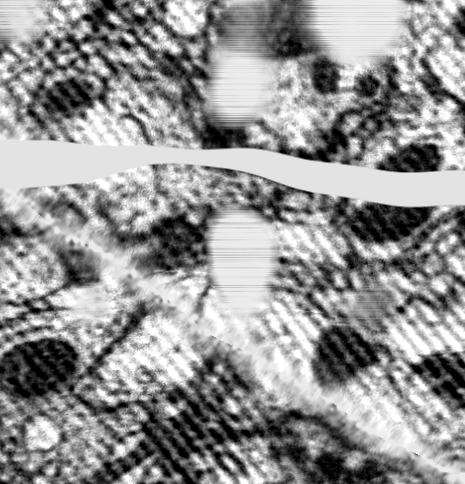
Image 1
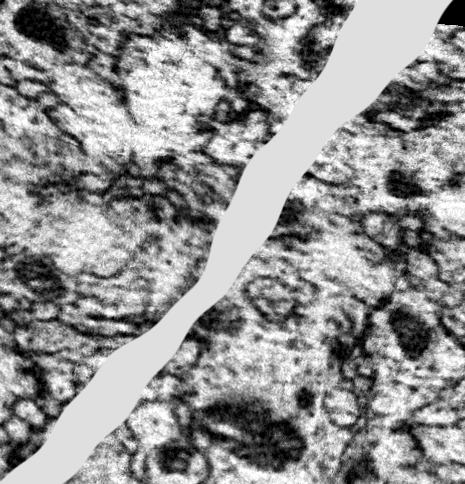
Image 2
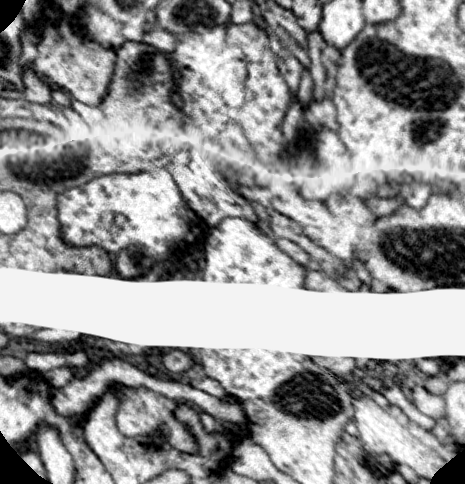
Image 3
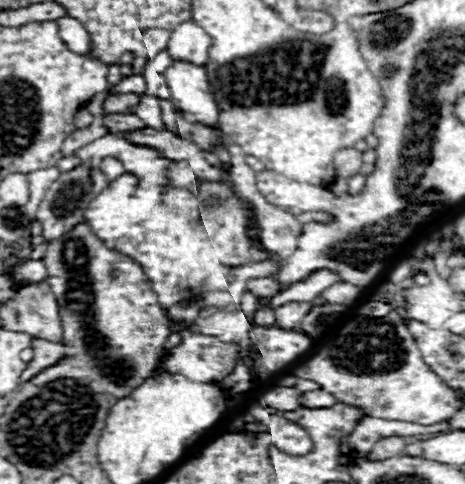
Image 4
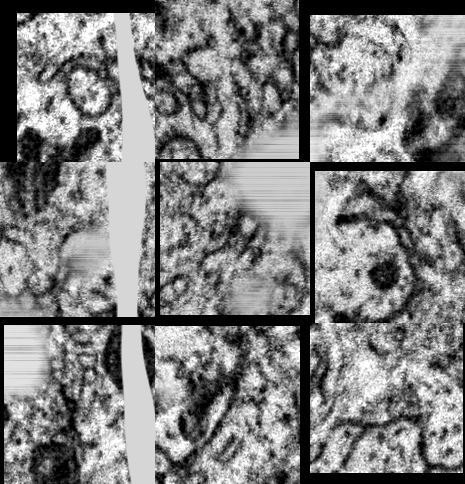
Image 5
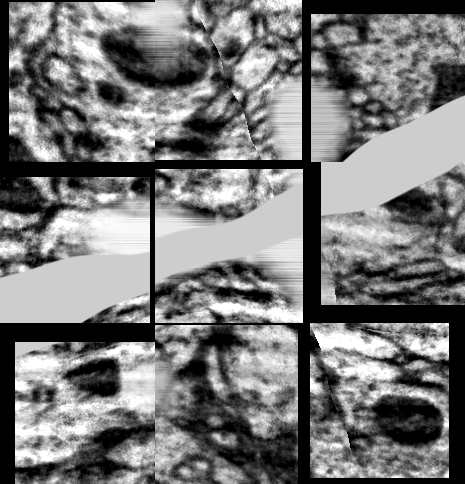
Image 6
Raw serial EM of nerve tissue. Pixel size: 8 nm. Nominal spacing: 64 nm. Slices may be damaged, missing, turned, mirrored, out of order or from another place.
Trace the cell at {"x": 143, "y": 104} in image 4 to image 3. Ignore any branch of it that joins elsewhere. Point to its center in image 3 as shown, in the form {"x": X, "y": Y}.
{"x": 306, "y": 8}

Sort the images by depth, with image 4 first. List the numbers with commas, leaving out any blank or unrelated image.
4, 3, 1, 6, 2, 5

